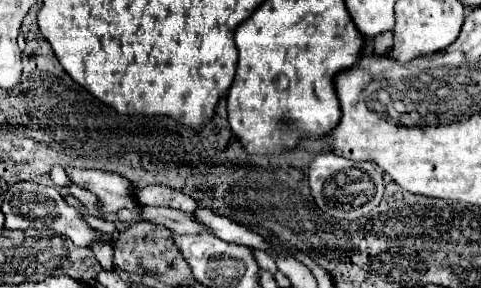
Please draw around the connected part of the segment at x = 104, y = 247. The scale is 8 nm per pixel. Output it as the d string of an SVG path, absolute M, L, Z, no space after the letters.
M95 243L95 247L91 247L91 249L93 249L97 261L101 263L103 271L113 271L115 265L113 265L113 249L111 249L111 245L109 243Z

